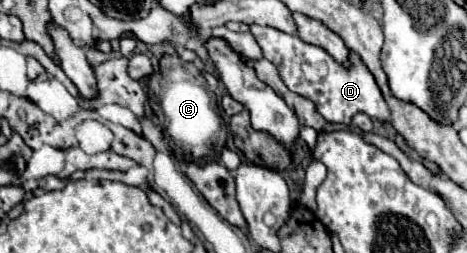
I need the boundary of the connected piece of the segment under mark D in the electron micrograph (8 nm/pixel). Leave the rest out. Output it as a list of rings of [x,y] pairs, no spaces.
[[[251,26],[251,34],[257,38],[259,46],[263,48],[263,56],[271,60],[283,82],[289,86],[289,90],[313,100],[317,104],[319,114],[329,122],[341,122],[351,124],[351,118],[357,112],[363,112],[371,118],[389,120],[389,108],[383,100],[383,94],[371,76],[371,72],[363,66],[359,56],[351,52],[351,70],[345,70],[341,64],[337,64],[323,48],[303,42],[299,36],[285,34],[281,30],[275,30],[271,26]]]

